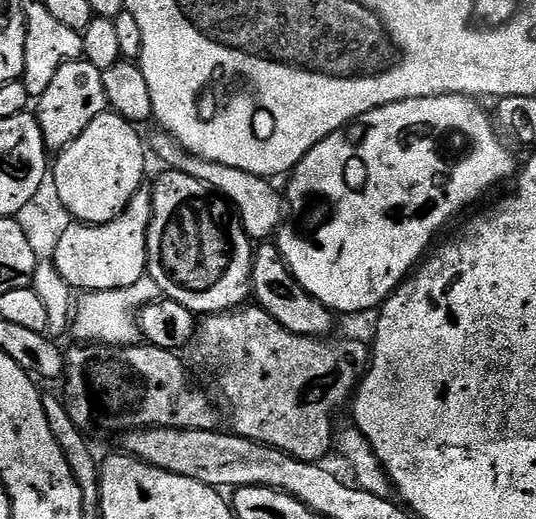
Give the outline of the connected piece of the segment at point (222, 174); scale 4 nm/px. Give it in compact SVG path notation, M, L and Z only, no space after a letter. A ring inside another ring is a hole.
M157 131L157 136L150 140L150 152L157 156L164 163L165 169L190 174L190 178L198 178L203 184L215 190L223 199L227 200L236 214L239 216L244 231L256 242L264 242L277 235L278 229L286 215L286 204L276 193L276 188L271 179L263 176L255 176L246 170L238 170L234 166L222 166L221 164L211 164L209 160L204 160L200 156L195 156L193 152L187 152L180 143L173 138L169 132Z

